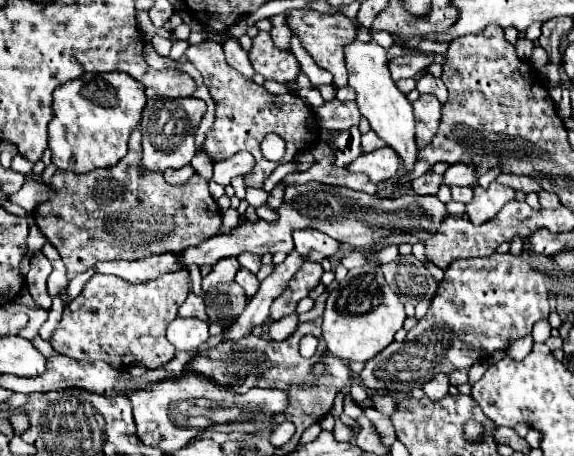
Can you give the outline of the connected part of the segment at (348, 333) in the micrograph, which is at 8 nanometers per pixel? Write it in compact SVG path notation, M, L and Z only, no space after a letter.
M366 265L350 269L344 281L330 291L330 297L326 301L322 331L328 353L344 361L366 363L394 341L394 335L402 329L404 319L404 305L388 287L380 267Z

